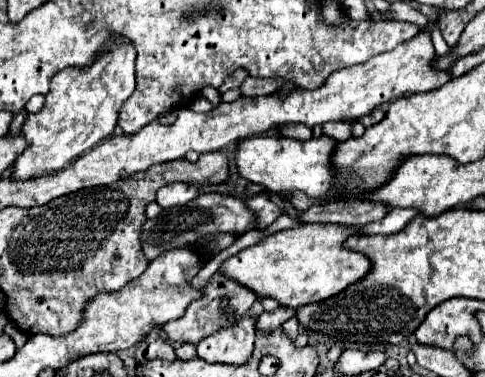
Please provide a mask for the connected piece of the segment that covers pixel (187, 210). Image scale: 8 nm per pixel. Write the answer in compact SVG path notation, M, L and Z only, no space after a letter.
M201 194L185 206L165 208L159 214L159 218L147 220L143 226L143 252L149 260L153 260L161 252L193 244L205 234L217 234L217 232L245 234L255 226L257 226L257 216L247 208L247 204L241 198L233 194Z

